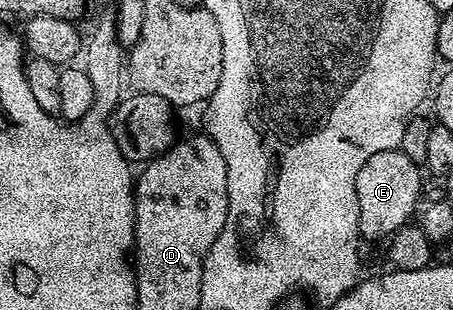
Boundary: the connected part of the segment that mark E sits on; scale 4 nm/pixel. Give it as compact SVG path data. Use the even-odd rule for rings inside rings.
M400 149L391 151L379 151L379 155L371 155L363 167L359 167L359 175L355 179L355 195L359 199L359 227L361 228L360 236L369 241L388 239L394 233L414 220L418 212L419 204L417 200L421 197L421 173L418 162L407 159L407 155Z

